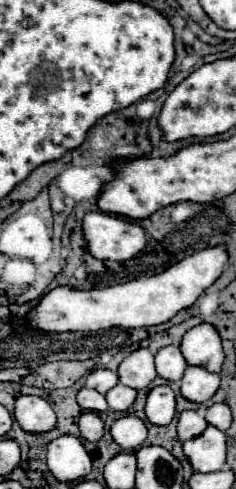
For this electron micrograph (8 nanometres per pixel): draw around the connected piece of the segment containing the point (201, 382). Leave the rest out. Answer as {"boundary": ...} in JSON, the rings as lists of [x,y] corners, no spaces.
{"boundary":[[[188,366],[180,382],[182,382],[182,388],[180,388],[182,396],[190,402],[202,404],[216,394],[220,386],[220,376],[198,366]]]}

